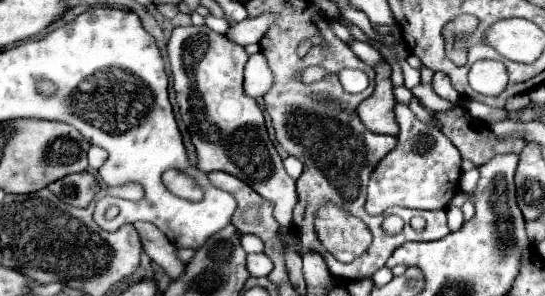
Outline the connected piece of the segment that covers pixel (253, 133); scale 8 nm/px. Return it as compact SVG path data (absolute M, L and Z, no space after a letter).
M182 26L172 30L166 50L170 58L170 70L174 76L174 90L176 90L176 102L180 106L180 116L186 122L190 140L196 148L196 168L204 172L224 170L240 178L242 182L250 184L260 196L274 202L276 222L284 228L290 228L292 210L296 206L296 186L294 180L284 172L282 158L278 156L274 144L268 138L262 110L258 108L256 100L248 98L242 90L242 68L248 60L244 48L206 26Z

